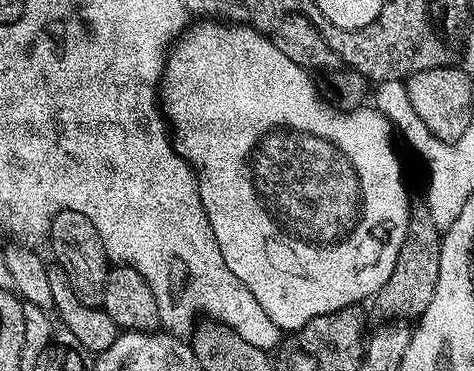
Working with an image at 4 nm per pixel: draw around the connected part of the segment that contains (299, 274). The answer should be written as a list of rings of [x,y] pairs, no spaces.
[[[202,19],[197,23],[191,24],[189,28],[169,46],[166,54],[166,69],[162,72],[162,80],[160,82],[160,108],[168,122],[169,128],[172,130],[172,144],[174,148],[177,149],[178,154],[190,164],[195,177],[198,179],[200,199],[204,203],[204,211],[208,215],[208,223],[212,227],[212,235],[216,235],[216,243],[220,247],[220,255],[224,255],[224,263],[228,263],[228,271],[232,271],[232,275],[236,275],[236,279],[240,279],[240,283],[244,283],[244,287],[248,287],[248,291],[252,291],[252,295],[256,299],[256,303],[260,303],[264,315],[268,315],[268,319],[272,319],[272,323],[276,323],[279,331],[293,331],[304,327],[304,323],[308,323],[313,317],[328,315],[337,309],[343,309],[349,305],[357,305],[365,302],[365,297],[373,298],[380,291],[380,287],[384,287],[384,283],[388,283],[388,275],[392,275],[394,258],[396,255],[400,255],[400,243],[404,243],[404,235],[408,231],[408,219],[410,218],[412,198],[406,194],[406,185],[402,182],[402,165],[398,162],[397,155],[394,154],[393,145],[395,138],[392,136],[390,120],[382,114],[382,112],[373,107],[348,109],[345,111],[335,109],[334,106],[328,104],[326,100],[323,99],[322,94],[319,93],[315,78],[311,76],[307,70],[302,69],[296,63],[292,63],[292,59],[288,59],[288,55],[284,55],[284,51],[280,51],[277,43],[271,40],[271,38],[269,41],[266,37],[268,36],[263,35],[259,30],[250,28],[247,25],[223,23],[218,19]]]

